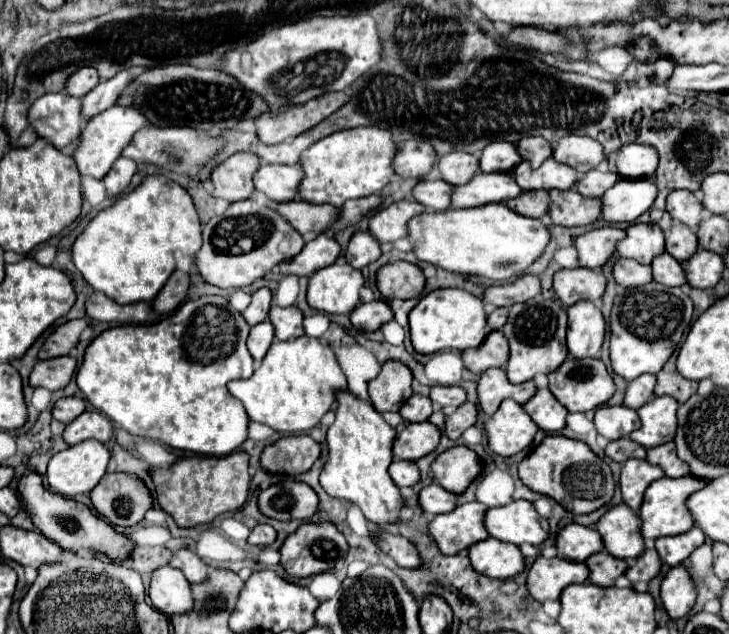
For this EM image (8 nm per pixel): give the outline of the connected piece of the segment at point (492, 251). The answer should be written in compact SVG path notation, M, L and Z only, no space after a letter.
M505 203L483 205L481 209L449 209L443 213L425 211L409 221L409 237L417 241L415 255L419 261L439 265L445 271L481 275L495 281L525 275L527 267L543 255L551 241L549 225L541 219L523 217Z

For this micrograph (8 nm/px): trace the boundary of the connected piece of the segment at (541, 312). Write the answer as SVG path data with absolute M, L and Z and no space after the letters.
M535 297L527 303L517 303L511 307L509 321L501 329L511 347L511 357L507 363L507 377L511 383L525 383L533 379L537 373L551 373L565 361L567 357L565 325L567 313L555 299Z

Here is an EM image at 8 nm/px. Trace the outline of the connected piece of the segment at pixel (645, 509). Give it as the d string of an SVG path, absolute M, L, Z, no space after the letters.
M687 475L687 477L679 477L679 479L669 479L669 477L663 477L663 479L657 479L655 483L651 483L645 491L645 499L643 499L643 505L641 505L641 519L643 519L643 527L641 527L641 535L647 539L647 541L655 541L659 537L667 537L667 535L681 535L685 531L689 531L695 521L693 517L689 515L689 509L687 509L687 497L693 495L695 491L703 489L707 485L705 479L697 479L693 475Z

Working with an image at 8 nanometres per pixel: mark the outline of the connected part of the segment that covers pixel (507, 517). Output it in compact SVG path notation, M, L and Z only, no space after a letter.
M513 501L489 509L485 525L491 537L513 545L541 545L549 537L549 523L535 511L531 501Z

